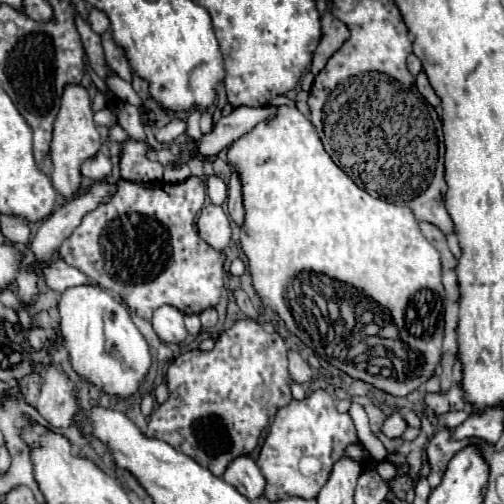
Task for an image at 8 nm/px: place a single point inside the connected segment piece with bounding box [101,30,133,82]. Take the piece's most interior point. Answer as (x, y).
(114, 56)

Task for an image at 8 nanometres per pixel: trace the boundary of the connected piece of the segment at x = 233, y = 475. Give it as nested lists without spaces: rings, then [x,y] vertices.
[[[249,456],[235,458],[229,464],[229,468],[225,470],[223,480],[229,482],[233,488],[237,488],[249,500],[261,498],[263,490],[265,490],[265,484],[267,484],[259,466]]]

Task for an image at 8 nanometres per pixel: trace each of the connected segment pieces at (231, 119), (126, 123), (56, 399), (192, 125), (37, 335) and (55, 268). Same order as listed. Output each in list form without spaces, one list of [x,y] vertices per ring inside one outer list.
[[[271,104],[259,108],[247,108],[247,106],[233,108],[227,116],[223,116],[215,124],[215,128],[209,134],[205,134],[199,142],[195,142],[195,152],[205,158],[217,156],[223,148],[231,146],[237,138],[253,130],[259,122],[273,118],[275,114],[277,114],[277,106]]]
[[[125,104],[125,106],[121,108],[121,112],[119,112],[119,124],[121,124],[121,128],[123,128],[129,136],[133,136],[133,138],[137,138],[137,140],[145,140],[141,116],[139,116],[139,112],[137,112],[135,106]]]
[[[49,366],[35,408],[51,428],[71,426],[73,416],[79,410],[79,404],[75,400],[75,384],[61,370]]]
[[[191,110],[191,114],[189,114],[189,120],[187,120],[187,136],[191,140],[199,140],[203,136],[201,130],[199,130],[199,116],[201,116],[199,110]]]
[[[33,328],[31,332],[27,332],[27,338],[29,338],[29,344],[33,346],[33,350],[41,350],[47,342],[47,330]]]
[[[57,260],[57,262],[49,264],[49,266],[45,266],[43,274],[45,274],[47,286],[53,288],[55,292],[65,292],[67,288],[73,288],[73,286],[91,284],[91,280],[81,270],[65,264],[63,260]]]

